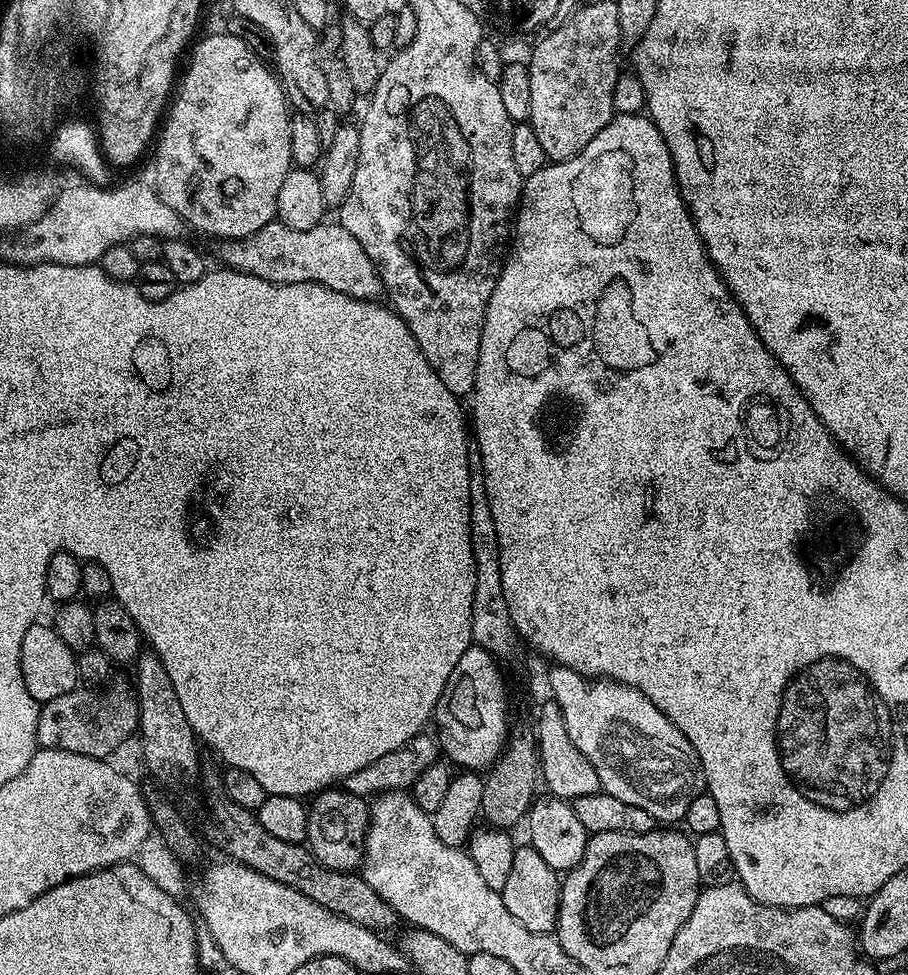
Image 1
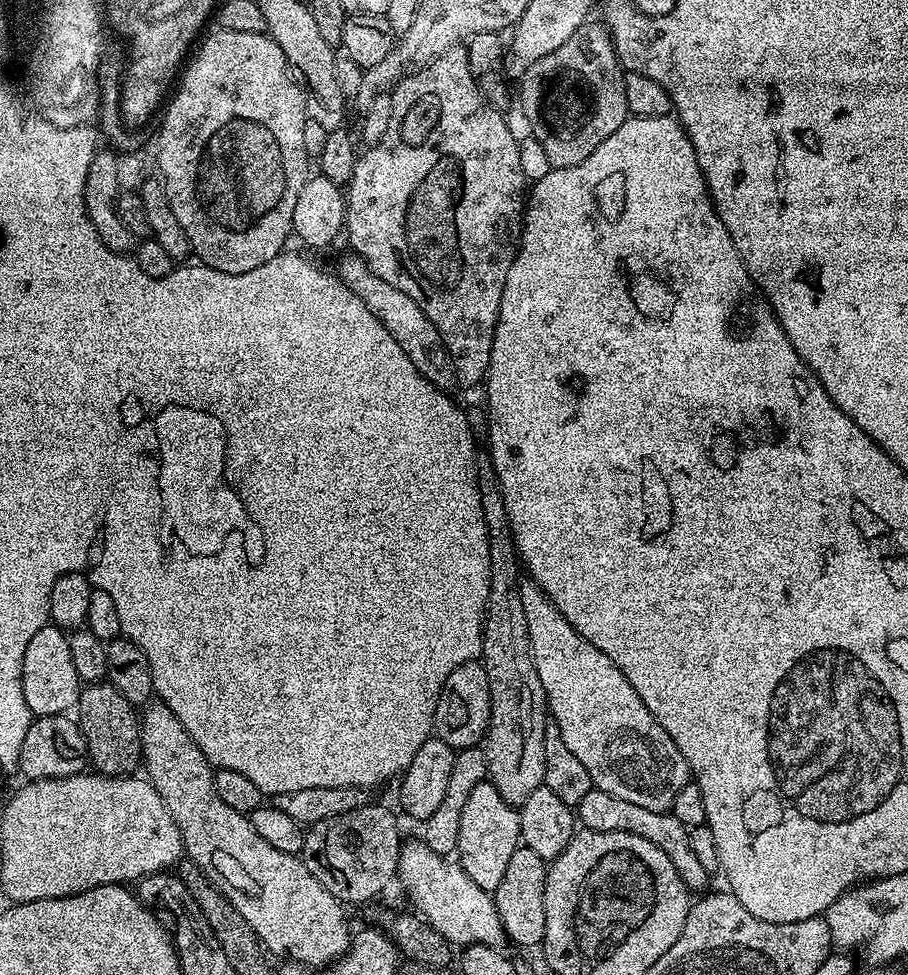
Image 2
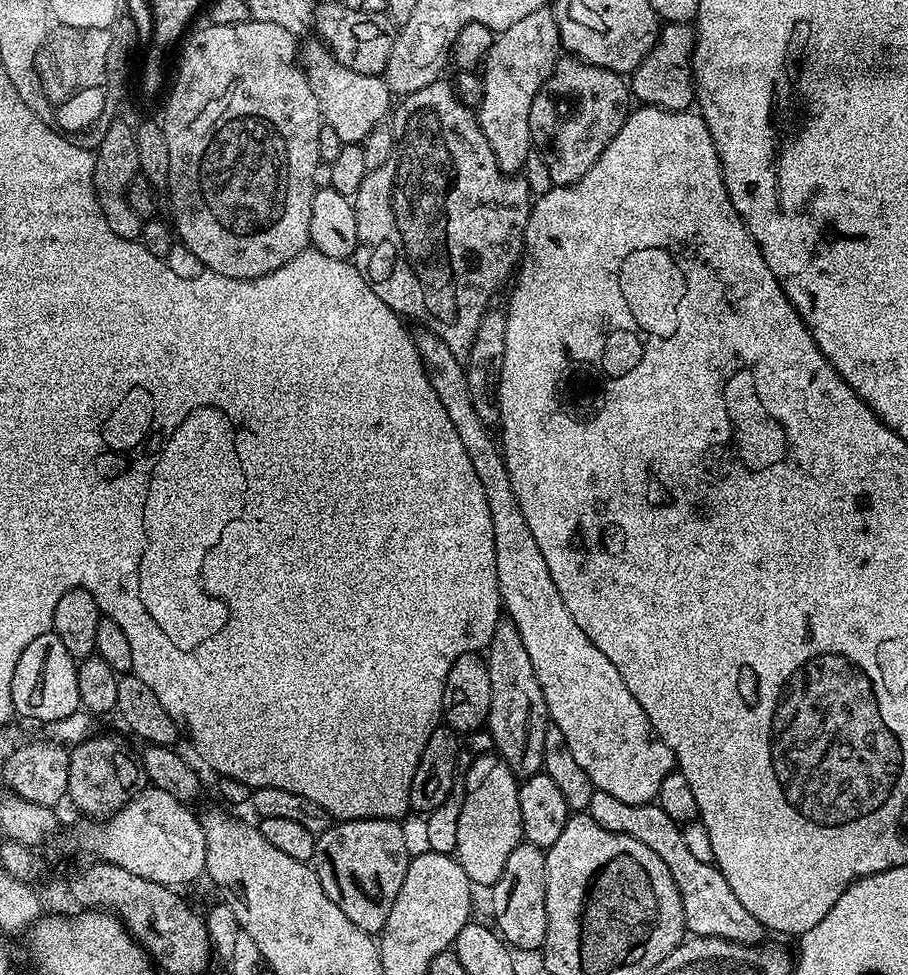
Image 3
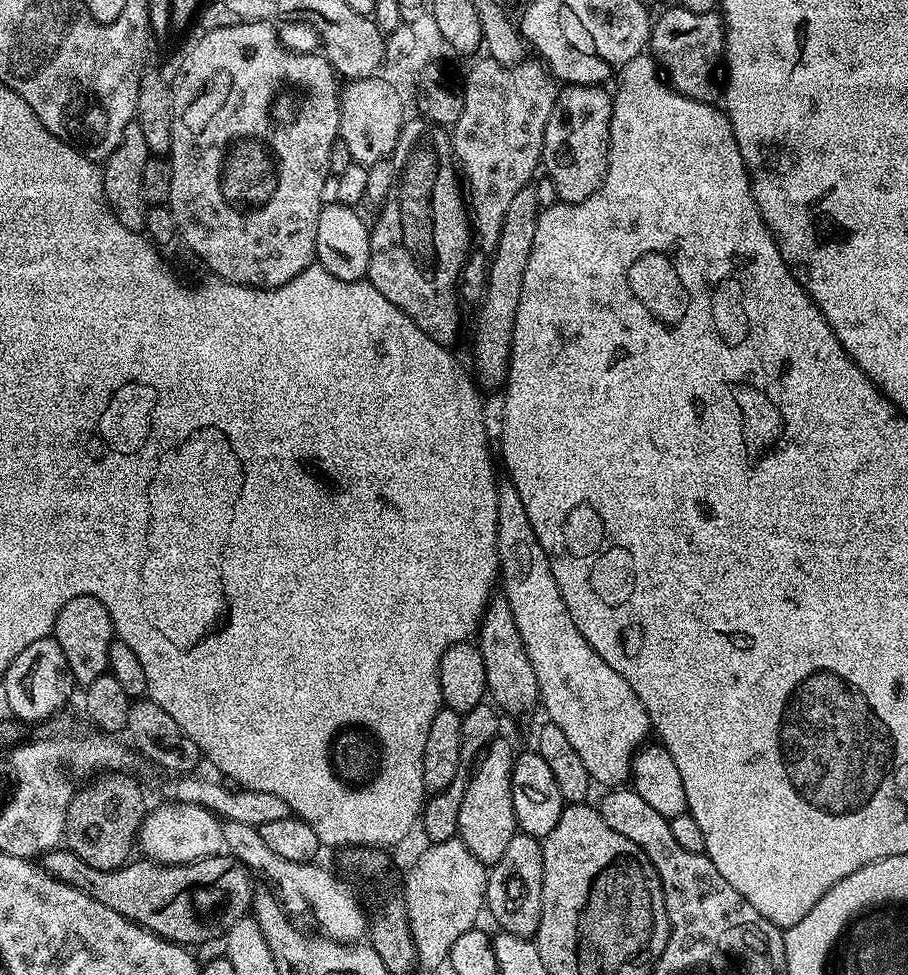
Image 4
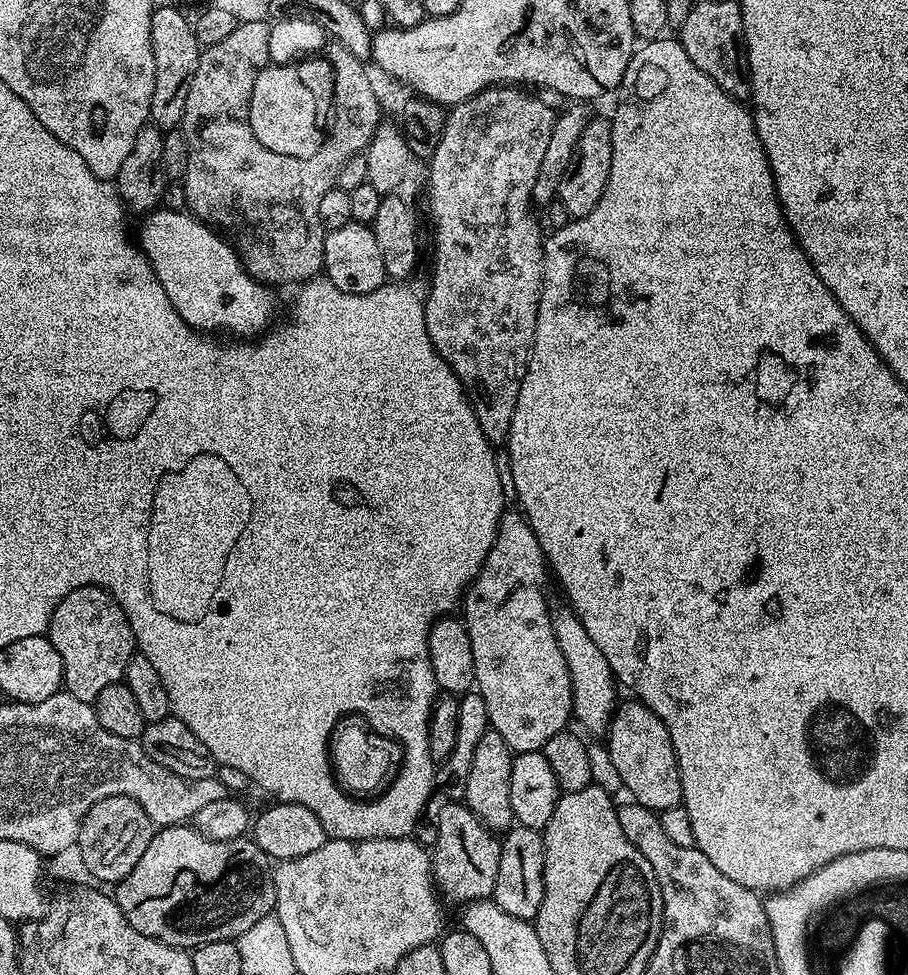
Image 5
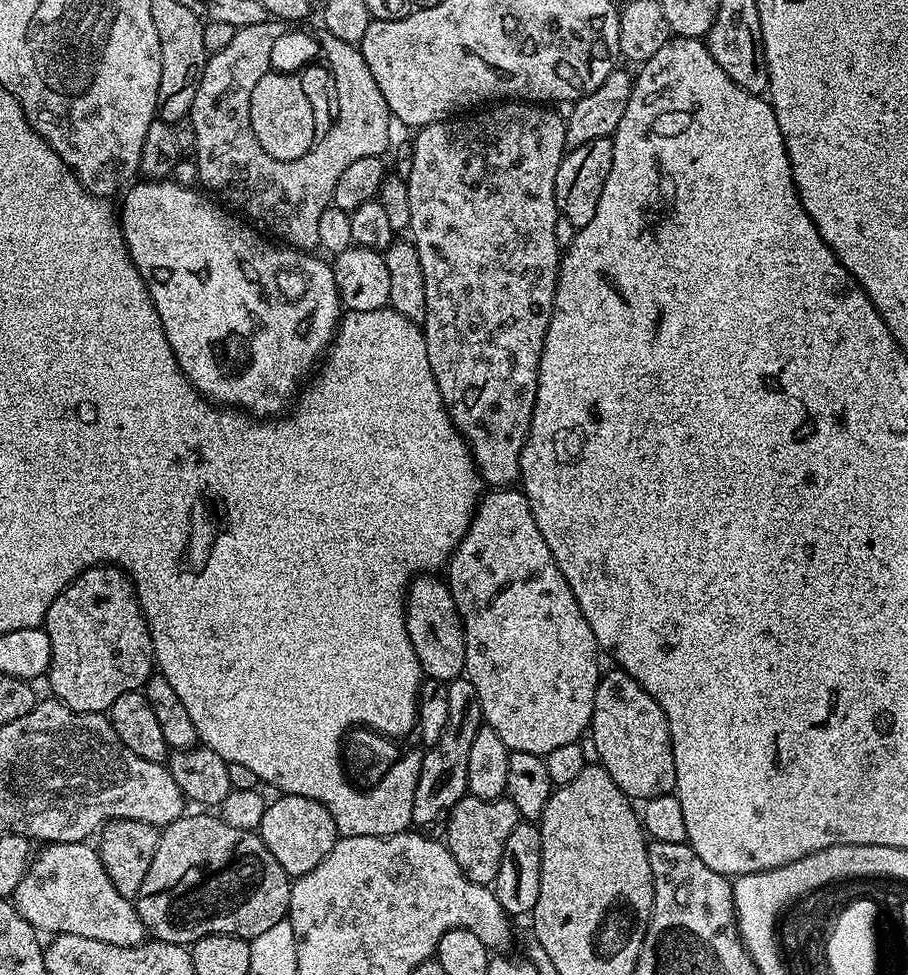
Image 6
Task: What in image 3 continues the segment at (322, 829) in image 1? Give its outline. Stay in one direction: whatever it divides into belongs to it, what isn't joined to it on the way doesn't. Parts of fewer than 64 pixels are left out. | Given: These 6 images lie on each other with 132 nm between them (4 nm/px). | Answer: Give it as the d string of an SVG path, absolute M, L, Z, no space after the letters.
M342 820L333 823L331 828L319 833L316 838L316 855L314 867L316 877L322 890L358 926L358 930L369 934L384 931L390 918L390 906L394 906L394 898L398 898L398 890L402 890L402 878L406 878L406 870L410 859L408 840L400 829L400 820Z

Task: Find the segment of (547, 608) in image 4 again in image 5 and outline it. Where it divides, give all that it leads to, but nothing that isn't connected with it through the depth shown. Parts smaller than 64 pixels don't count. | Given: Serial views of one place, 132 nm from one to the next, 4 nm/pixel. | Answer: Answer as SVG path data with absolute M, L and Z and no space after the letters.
M563 607L552 612L552 629L558 642L558 650L562 650L562 658L566 658L566 666L570 670L572 714L575 723L580 723L586 731L603 733L618 704L618 699L616 700L618 681L613 676L606 658L602 658L602 650L594 646L594 638L586 634L586 626L582 626L582 622L571 607Z

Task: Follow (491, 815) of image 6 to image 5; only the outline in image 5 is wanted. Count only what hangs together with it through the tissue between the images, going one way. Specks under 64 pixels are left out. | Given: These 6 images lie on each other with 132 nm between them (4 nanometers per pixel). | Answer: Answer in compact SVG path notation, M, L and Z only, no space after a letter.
M444 802L440 817L435 817L434 823L438 830L438 842L431 845L430 859L432 879L439 895L459 906L489 899L498 878L500 840L497 833L483 824L463 802Z

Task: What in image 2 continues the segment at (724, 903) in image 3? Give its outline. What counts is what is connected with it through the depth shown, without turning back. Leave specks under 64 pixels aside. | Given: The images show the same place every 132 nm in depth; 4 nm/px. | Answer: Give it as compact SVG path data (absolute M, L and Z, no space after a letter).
M594 786L590 790L590 794L586 794L586 798L582 798L582 802L575 805L574 812L584 828L599 832L625 832L634 834L638 838L646 838L646 842L654 842L654 846L662 849L670 858L670 862L674 862L674 870L678 870L689 893L700 894L709 887L707 884L710 874L706 870L706 866L702 866L702 862L698 862L694 850L690 847L690 829L682 822L678 822L678 818L674 818L671 811L646 810L646 806L637 806L634 802L626 802L626 798L614 798L614 794L606 794L602 789Z

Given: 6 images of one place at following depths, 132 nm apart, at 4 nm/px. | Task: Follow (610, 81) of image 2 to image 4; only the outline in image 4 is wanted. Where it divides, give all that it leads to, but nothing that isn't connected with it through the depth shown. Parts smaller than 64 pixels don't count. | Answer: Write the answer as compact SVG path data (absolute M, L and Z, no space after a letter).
M574 84L565 87L550 110L550 122L544 131L543 171L554 182L558 198L566 204L581 204L602 186L608 169L608 154L612 143L611 91L595 84Z

